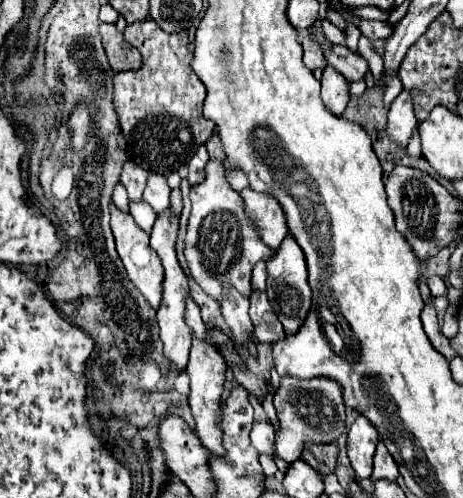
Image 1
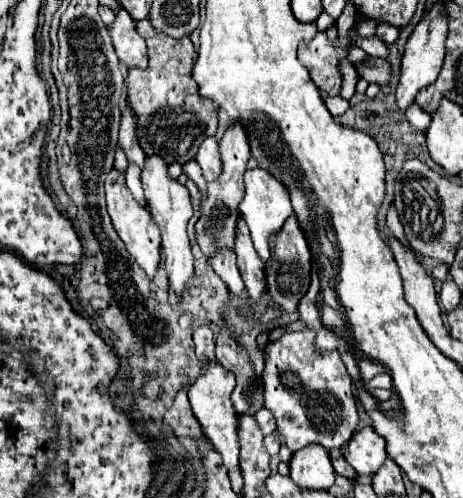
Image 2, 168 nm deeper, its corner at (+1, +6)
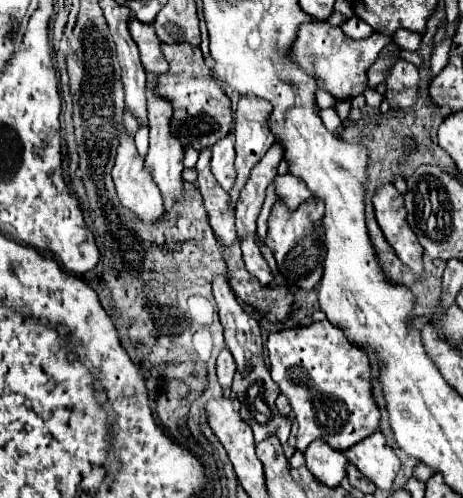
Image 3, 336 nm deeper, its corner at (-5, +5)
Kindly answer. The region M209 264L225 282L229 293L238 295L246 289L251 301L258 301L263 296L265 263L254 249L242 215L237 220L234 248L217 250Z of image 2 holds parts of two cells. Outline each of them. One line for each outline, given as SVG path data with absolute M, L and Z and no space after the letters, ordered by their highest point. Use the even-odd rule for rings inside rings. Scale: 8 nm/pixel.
M242 215L237 220L234 248L237 266L251 301L258 301L265 288L265 263L260 259L251 242L251 234Z
M221 249L214 253L209 259L209 264L214 272L218 274L226 284L229 293L238 295L245 289L239 268L237 266L237 257L233 249Z

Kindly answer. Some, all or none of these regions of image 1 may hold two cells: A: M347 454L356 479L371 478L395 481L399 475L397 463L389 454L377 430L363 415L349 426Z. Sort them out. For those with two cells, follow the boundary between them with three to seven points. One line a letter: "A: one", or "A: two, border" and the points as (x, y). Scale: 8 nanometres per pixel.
A: two, border (379, 438), (375, 444), (373, 467), (370, 476)

